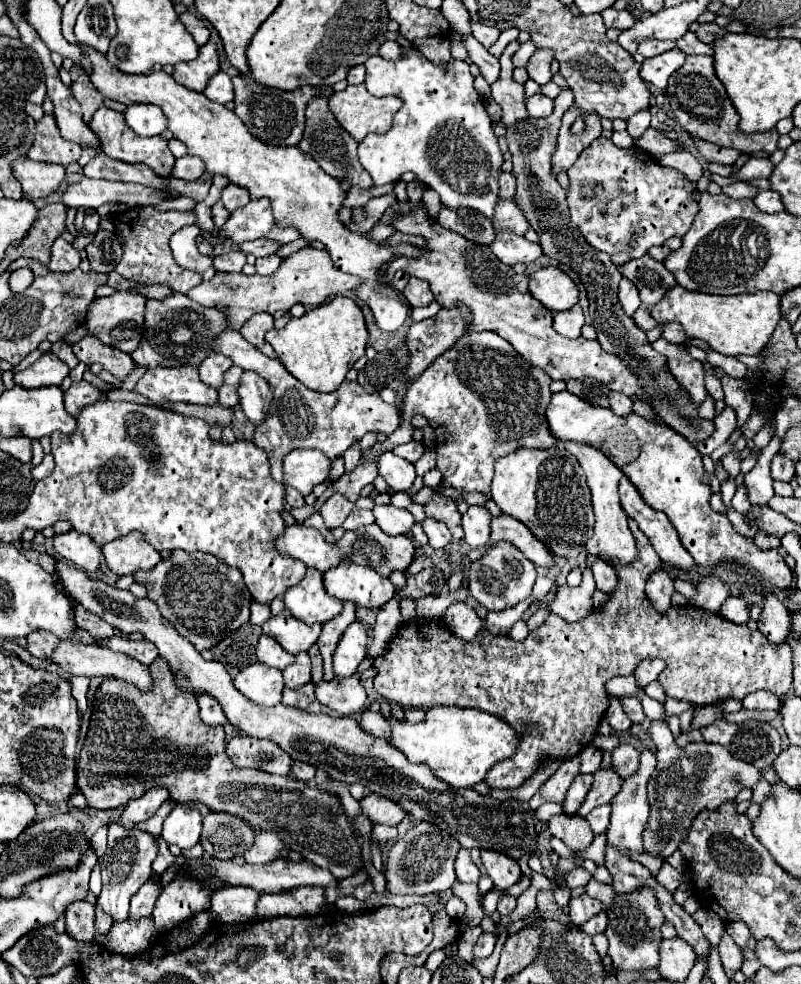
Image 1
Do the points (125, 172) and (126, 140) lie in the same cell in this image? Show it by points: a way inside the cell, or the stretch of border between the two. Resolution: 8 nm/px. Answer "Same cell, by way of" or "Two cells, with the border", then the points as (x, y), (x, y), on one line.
Two cells, with the border (100, 150), (106, 156), (116, 160), (132, 164), (145, 164), (156, 173), (157, 177), (165, 179)

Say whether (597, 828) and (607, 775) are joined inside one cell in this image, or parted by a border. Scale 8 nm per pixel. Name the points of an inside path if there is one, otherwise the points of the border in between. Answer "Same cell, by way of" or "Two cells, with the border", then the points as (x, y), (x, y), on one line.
Two cells, with the border (586, 819), (588, 817), (588, 814), (594, 808), (597, 808), (598, 806), (604, 804), (609, 804)

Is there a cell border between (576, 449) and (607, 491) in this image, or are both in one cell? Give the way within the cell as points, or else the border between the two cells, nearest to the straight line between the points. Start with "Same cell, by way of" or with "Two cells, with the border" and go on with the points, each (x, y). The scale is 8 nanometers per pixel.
Same cell, by way of (609, 489)

